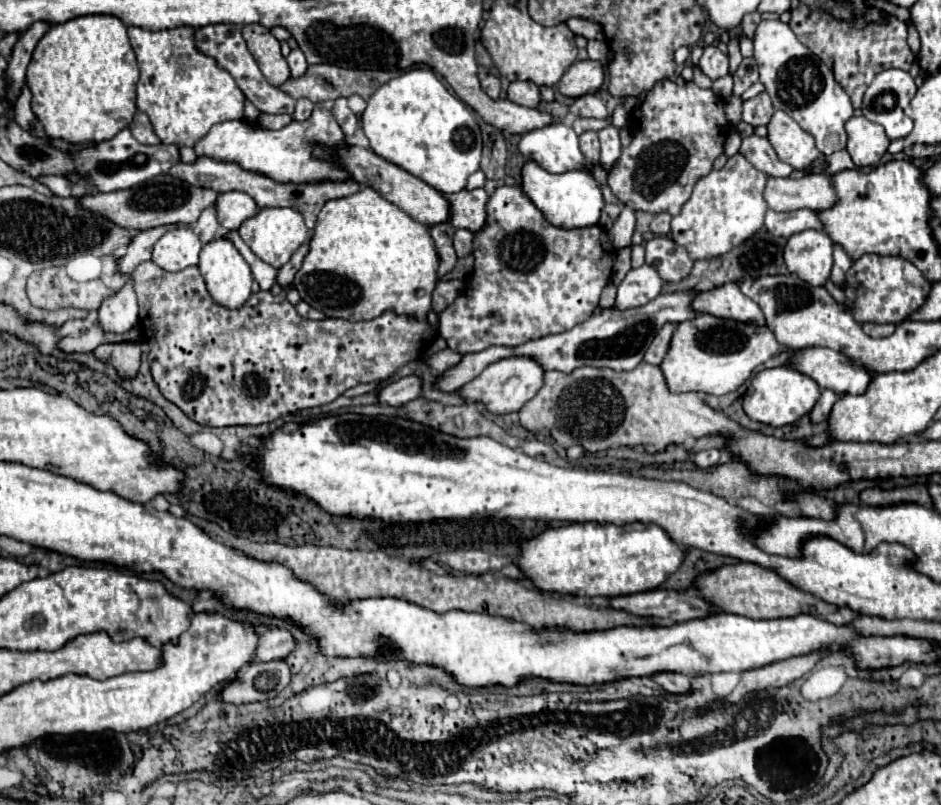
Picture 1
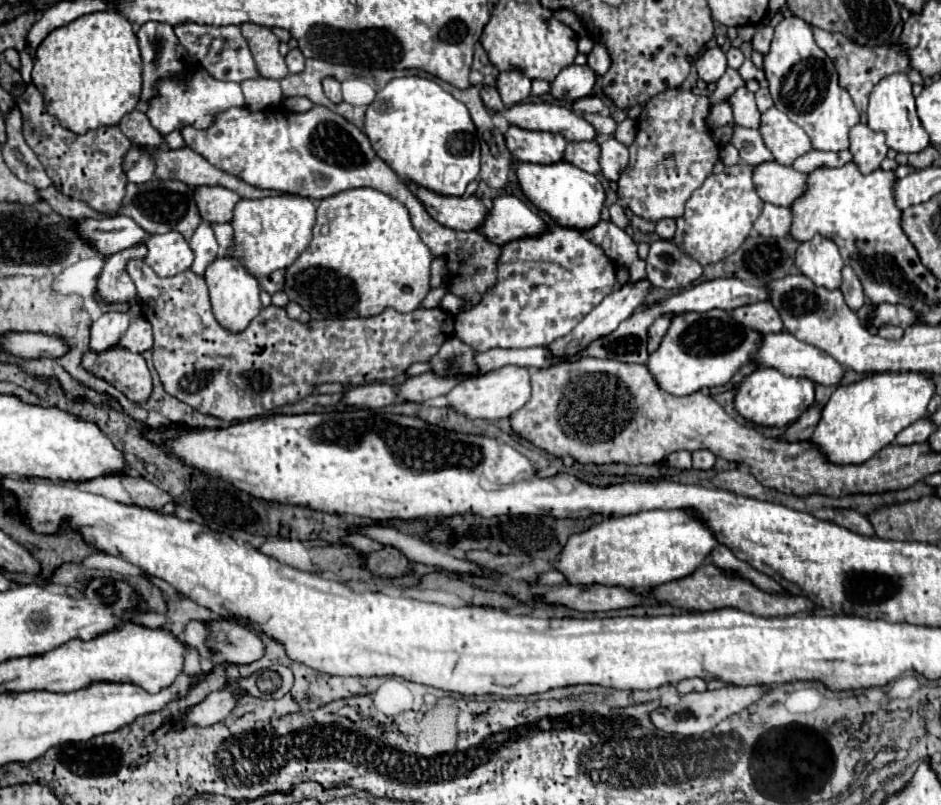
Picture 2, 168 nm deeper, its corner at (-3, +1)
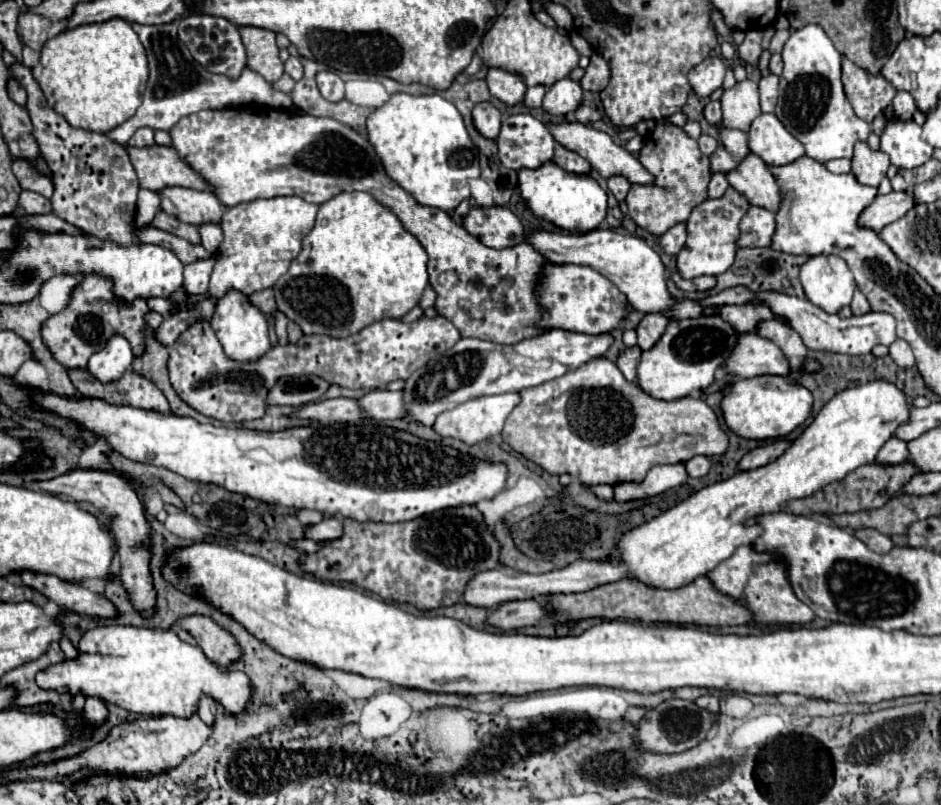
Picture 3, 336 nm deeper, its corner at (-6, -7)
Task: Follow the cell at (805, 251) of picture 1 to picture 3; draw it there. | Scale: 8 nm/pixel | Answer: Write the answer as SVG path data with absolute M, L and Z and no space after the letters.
M836 255L810 257L800 267L800 279L808 301L826 313L838 313L840 307L850 305L856 289L852 271L846 261Z

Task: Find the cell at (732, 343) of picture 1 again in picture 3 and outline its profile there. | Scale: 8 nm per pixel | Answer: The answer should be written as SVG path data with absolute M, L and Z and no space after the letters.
M698 317L670 321L664 337L642 353L638 369L638 385L654 399L674 401L688 395L700 395L714 383L714 373L722 369L738 343L734 327L720 317Z

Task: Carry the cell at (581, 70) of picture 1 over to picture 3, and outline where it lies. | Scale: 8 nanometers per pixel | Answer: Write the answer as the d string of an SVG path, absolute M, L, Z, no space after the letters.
M564 77L546 91L542 107L552 115L566 115L578 109L582 95L584 95L582 85L578 81L572 81L570 77Z

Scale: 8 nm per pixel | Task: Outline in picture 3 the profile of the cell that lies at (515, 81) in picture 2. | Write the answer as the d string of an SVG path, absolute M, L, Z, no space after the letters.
M488 69L486 83L488 83L490 93L506 105L522 103L524 95L528 91L522 77L518 77L514 73L508 73L508 71L502 71L502 69Z

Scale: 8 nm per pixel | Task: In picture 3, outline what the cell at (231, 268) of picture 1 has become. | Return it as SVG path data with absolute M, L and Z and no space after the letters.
M228 289L226 295L216 299L214 303L214 315L210 319L212 329L216 331L218 341L222 343L224 351L228 357L236 361L254 361L256 357L264 355L270 347L270 337L268 337L268 327L266 327L266 315L254 307L242 291Z

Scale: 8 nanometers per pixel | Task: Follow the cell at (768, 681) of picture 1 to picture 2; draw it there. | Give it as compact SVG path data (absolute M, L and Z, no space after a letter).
M749 685L749 687L723 687L717 691L705 691L705 693L689 693L689 695L681 695L681 701L677 705L671 707L657 707L651 713L651 721L657 729L661 729L663 733L677 733L677 735L701 735L705 731L711 731L717 723L721 723L723 719L739 713L743 707L755 703L759 697L763 695L763 689L757 685Z

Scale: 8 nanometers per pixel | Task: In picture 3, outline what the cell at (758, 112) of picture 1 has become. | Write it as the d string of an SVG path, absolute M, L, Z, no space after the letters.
M764 75L758 85L760 91L760 107L762 113L772 113L776 107L776 97L778 97L778 77L776 75Z

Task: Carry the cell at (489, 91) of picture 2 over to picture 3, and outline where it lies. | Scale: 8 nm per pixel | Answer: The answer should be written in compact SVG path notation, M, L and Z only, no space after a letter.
M478 103L472 111L474 117L474 125L476 129L480 129L480 133L488 139L496 139L502 127L502 115L498 111L498 107L494 107L492 103Z

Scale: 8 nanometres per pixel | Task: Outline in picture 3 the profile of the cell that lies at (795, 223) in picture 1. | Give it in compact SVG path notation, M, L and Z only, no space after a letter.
M752 207L740 223L738 247L770 247L776 233L776 215L768 209Z

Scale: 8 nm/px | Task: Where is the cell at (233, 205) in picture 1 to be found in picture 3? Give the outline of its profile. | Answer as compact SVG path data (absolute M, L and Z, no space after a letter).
M168 187L160 193L162 203L160 207L166 213L180 217L184 223L190 225L204 225L204 223L220 223L222 215L228 211L224 203L214 193L194 191L184 187Z

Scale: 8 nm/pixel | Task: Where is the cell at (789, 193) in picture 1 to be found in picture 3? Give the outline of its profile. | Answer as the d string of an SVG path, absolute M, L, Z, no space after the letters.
M758 155L740 161L740 165L726 177L728 183L734 189L740 189L740 193L744 193L744 197L748 197L752 205L764 207L768 211L778 211L782 203L780 183Z

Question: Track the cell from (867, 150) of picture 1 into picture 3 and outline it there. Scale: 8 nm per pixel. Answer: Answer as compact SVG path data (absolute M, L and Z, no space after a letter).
M860 141L854 145L854 157L852 157L852 173L862 185L880 185L880 181L886 177L886 171L890 167L888 155L882 151L874 151L868 147L868 143Z

